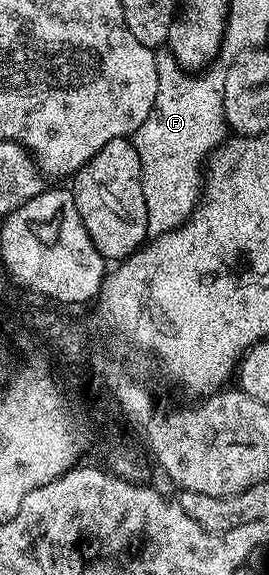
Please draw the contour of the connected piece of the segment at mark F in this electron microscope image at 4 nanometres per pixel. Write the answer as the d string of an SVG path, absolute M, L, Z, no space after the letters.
M162 48L154 55L158 69L156 100L148 120L140 124L138 131L132 135L136 152L140 156L142 169L142 187L144 204L148 208L147 235L167 234L170 230L185 225L194 209L197 208L204 189L204 167L208 159L228 138L228 127L224 116L224 104L220 82L215 78L197 78L197 73L183 69L174 59L169 49Z

